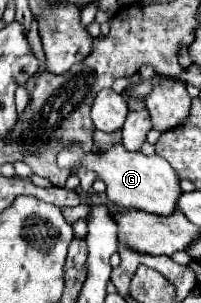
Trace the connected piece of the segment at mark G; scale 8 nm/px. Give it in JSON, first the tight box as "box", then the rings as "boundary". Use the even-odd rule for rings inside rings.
{"box":[57,143,181,215],"boundary":[[[67,143],[57,155],[57,165],[69,169],[71,173],[77,173],[79,169],[97,173],[97,179],[107,185],[105,195],[109,197],[109,201],[125,209],[141,209],[155,215],[171,215],[175,211],[175,201],[181,195],[179,179],[165,159],[161,159],[159,155],[147,157],[143,153],[131,153],[121,143],[115,143],[101,153],[85,153],[81,143]]]}

